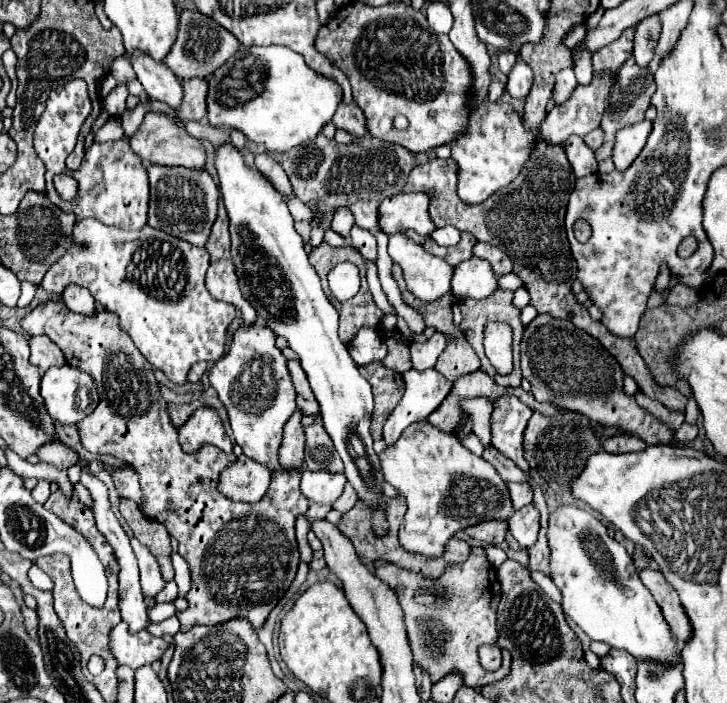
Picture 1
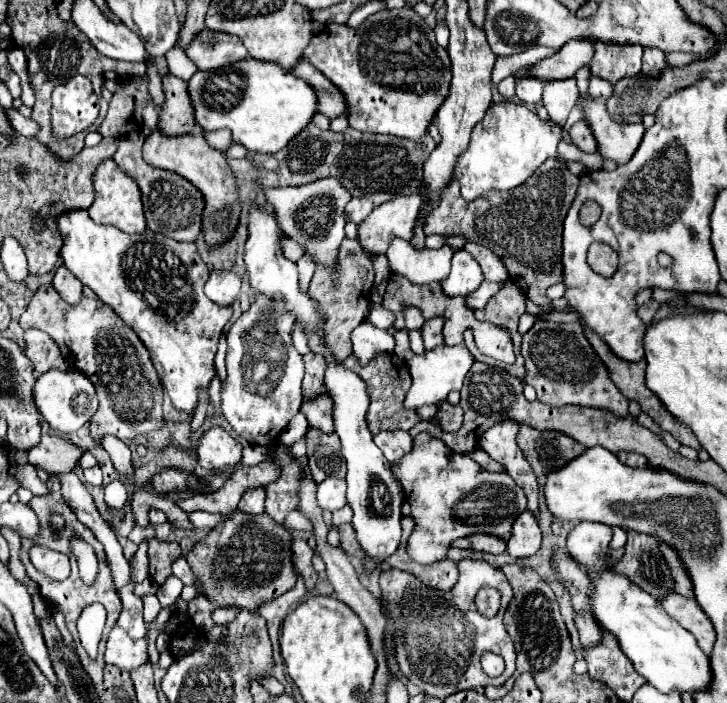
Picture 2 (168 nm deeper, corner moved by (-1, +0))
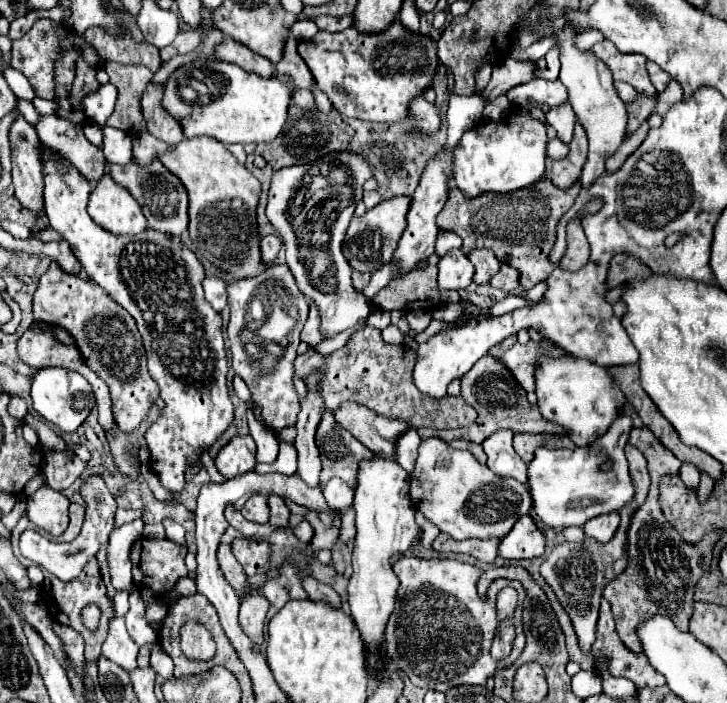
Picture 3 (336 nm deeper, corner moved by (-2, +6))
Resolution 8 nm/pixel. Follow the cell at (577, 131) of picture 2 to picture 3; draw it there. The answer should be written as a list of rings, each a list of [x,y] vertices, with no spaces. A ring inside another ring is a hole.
[[[577,124],[573,140],[569,144],[569,154],[563,160],[547,158],[545,178],[551,180],[557,188],[571,188],[579,180],[585,160],[587,160],[587,134],[583,126]]]

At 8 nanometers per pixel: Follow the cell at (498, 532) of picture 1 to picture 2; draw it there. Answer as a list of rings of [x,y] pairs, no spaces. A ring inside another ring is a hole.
[[[474,534],[474,536],[464,536],[464,538],[456,540],[452,546],[484,550],[484,552],[490,552],[490,554],[502,554],[502,552],[506,550],[506,542],[500,540],[498,536],[492,536],[492,534]]]

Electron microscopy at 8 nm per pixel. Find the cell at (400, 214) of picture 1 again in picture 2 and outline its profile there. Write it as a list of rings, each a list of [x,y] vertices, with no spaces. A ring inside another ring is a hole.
[[[418,194],[396,196],[382,206],[376,206],[366,220],[358,226],[358,240],[366,252],[388,250],[392,238],[412,240],[416,220],[420,214],[422,198]]]

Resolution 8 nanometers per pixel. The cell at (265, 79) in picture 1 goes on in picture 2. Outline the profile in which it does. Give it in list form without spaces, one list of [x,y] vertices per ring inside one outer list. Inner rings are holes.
[[[252,56],[214,72],[198,70],[188,82],[188,92],[202,130],[228,128],[234,142],[252,152],[276,154],[306,130],[318,112],[318,96],[308,82],[284,70],[278,62],[264,62]]]

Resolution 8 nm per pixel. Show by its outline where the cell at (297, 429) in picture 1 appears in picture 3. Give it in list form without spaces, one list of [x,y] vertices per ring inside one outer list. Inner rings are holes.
[[[269,496],[269,508],[271,508],[271,518],[269,524],[277,526],[281,530],[289,528],[289,508],[285,506],[281,496]]]

